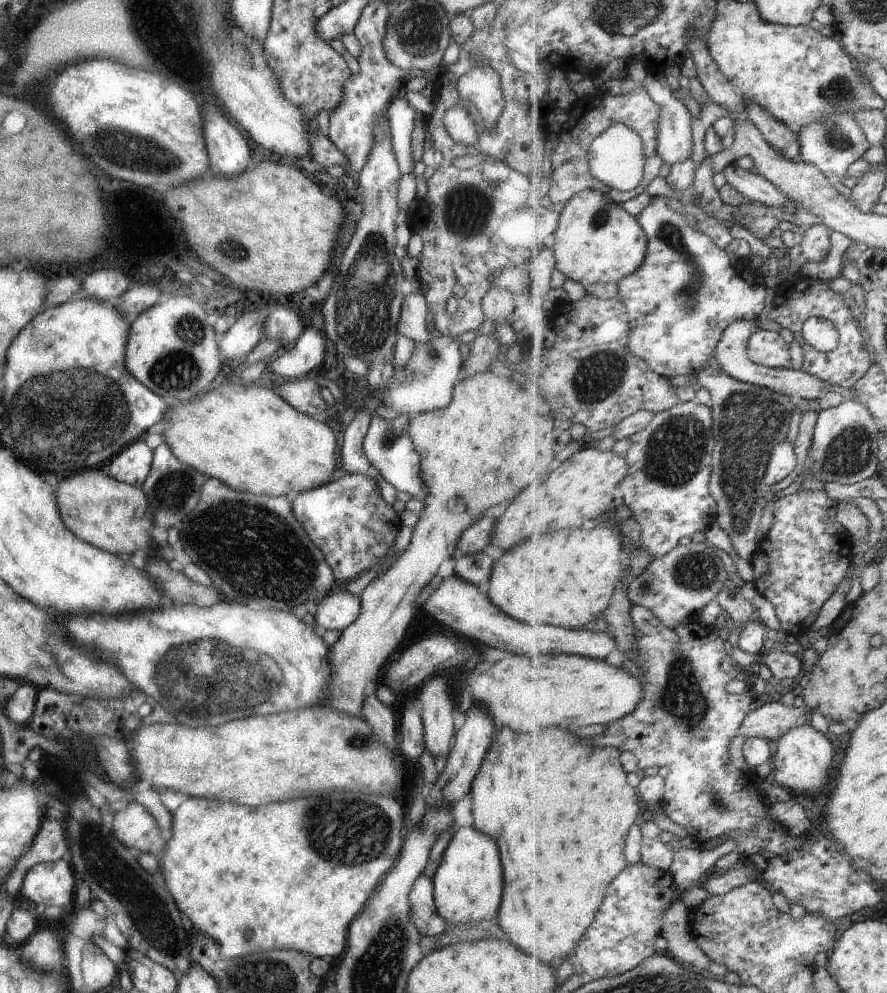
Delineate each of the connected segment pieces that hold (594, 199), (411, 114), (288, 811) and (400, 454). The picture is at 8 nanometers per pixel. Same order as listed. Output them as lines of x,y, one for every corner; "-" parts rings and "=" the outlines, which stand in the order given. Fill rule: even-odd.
584,190
573,195
560,213
560,224
552,247
557,269
569,279
584,286
617,283
636,273
648,256
648,236
638,216
632,216
596,190
=
405,98
393,99
386,110
390,126
392,151
400,174
412,172
414,160
410,149
410,134
414,125
416,110
=
325,792
321,796
311,796
311,798
301,798
301,800
287,800
287,802
269,802
269,804
263,804
263,806
255,806
251,808
250,806
231,804
231,802
213,802
213,800
201,800
201,798
189,798
185,800
183,804
179,804
177,808
171,813
172,814
172,828
166,835
167,842
164,850
162,851
162,856
159,857
160,862
160,876
165,883
166,889
171,893
171,896
176,902
179,912
183,912
187,918
192,922
192,928
195,933
201,933
210,936
218,945
219,955
229,958
240,957
241,955
246,955
249,953
268,951
268,950
297,950
297,952
303,952
305,954
311,955
312,957
330,957
337,958
344,951
346,945
346,934
348,929
348,924
353,920
353,917
362,909
362,906
366,903
368,898
373,894
373,890
378,886
378,882
382,879
384,874
393,866
395,859
400,853
400,848
402,845
402,839
405,829
405,819
404,819
404,808
399,805
392,796
369,796
369,794
349,794
349,792
=
373,414
360,447
369,461
372,471
380,474
396,491
407,492
414,497
426,494
426,486
420,477
419,454
414,451
413,443
406,433
408,419
405,415
397,415
395,418
387,420

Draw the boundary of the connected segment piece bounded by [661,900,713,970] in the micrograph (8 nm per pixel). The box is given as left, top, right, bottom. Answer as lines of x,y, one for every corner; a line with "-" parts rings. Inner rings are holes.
683,900
675,901
662,916
662,934
668,942
668,951
685,965
693,965
698,970
710,970
713,961
697,944
691,932
690,909

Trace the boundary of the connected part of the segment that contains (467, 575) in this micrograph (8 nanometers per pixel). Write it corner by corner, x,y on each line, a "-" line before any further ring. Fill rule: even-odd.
482,551
461,555
454,559
454,576
459,577
465,582
470,582
475,586
479,582
483,582
483,580
488,580
494,561
491,556

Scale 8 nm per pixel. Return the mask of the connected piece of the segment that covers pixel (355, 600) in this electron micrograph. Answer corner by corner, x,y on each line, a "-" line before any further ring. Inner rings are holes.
346,591
336,594
327,592
316,600
316,612
313,616
320,630
343,630
349,626
360,611
360,598

